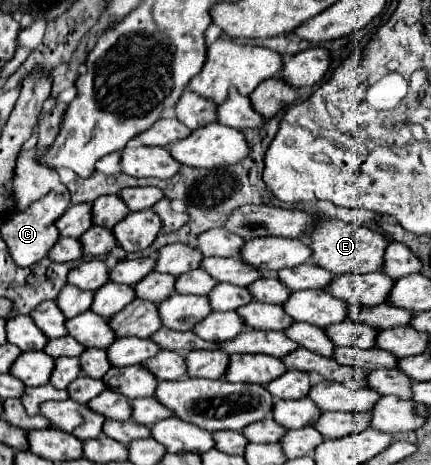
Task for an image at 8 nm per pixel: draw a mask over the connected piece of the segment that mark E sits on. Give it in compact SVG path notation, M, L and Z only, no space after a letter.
M323 216L323 220L317 224L315 232L309 234L307 238L309 248L313 250L311 260L329 270L333 276L341 276L347 272L357 272L357 274L369 274L369 272L379 272L383 270L383 256L385 256L385 248L389 244L389 240L377 232L377 230L369 230L367 226L353 226L349 222L341 222L333 216Z

